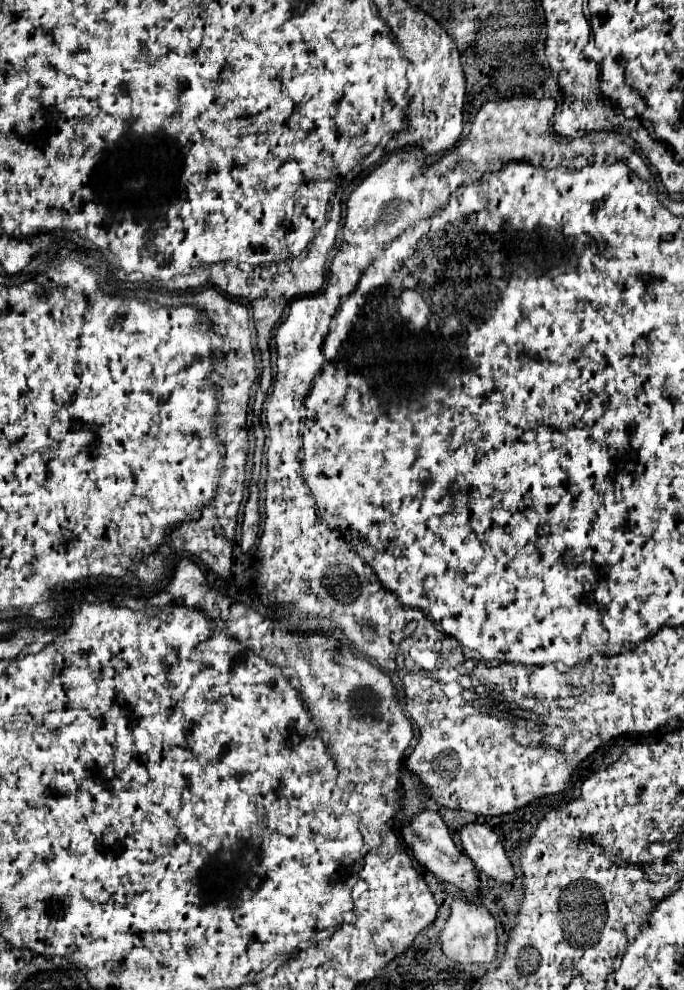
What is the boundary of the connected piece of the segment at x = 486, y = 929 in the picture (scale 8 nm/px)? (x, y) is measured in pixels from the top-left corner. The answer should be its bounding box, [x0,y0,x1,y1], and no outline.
[440,895,498,965]

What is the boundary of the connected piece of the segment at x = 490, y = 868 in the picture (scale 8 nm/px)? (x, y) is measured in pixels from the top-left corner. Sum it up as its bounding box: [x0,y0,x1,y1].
[460,823,516,885]

